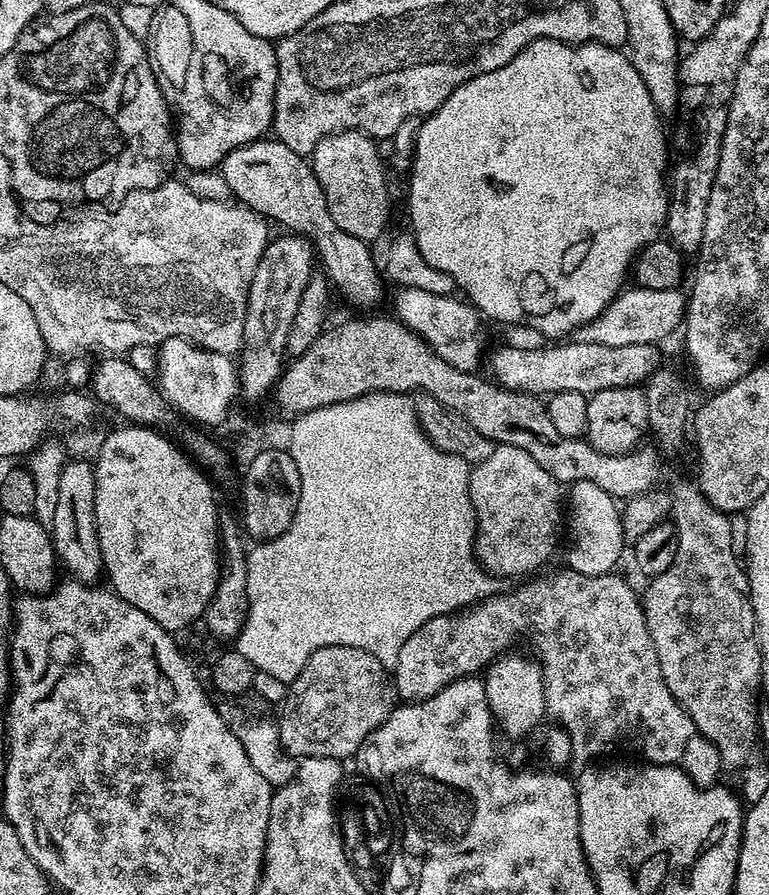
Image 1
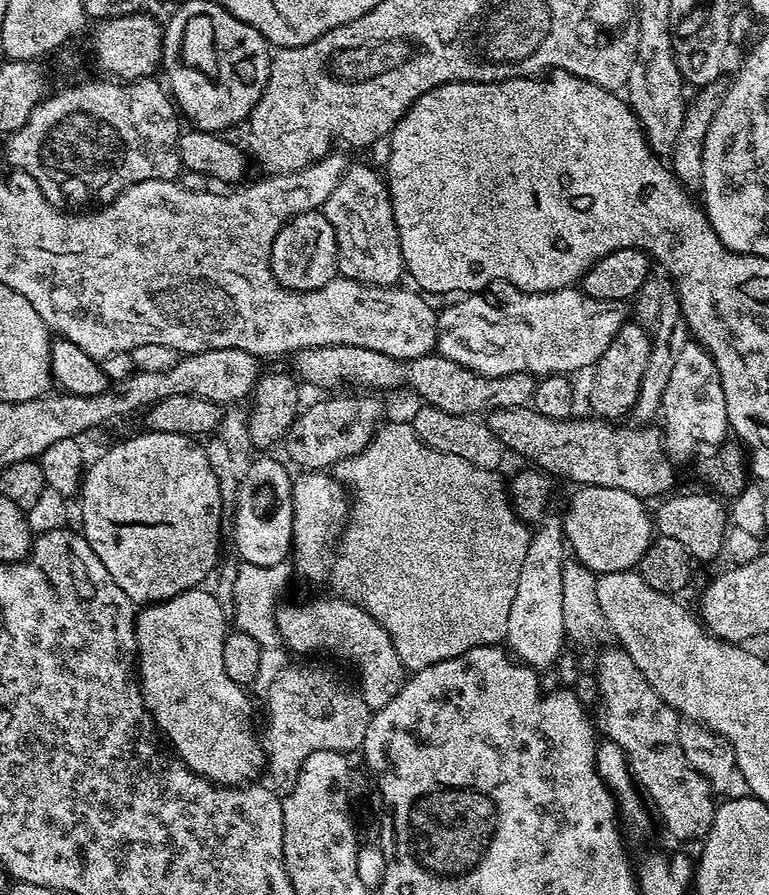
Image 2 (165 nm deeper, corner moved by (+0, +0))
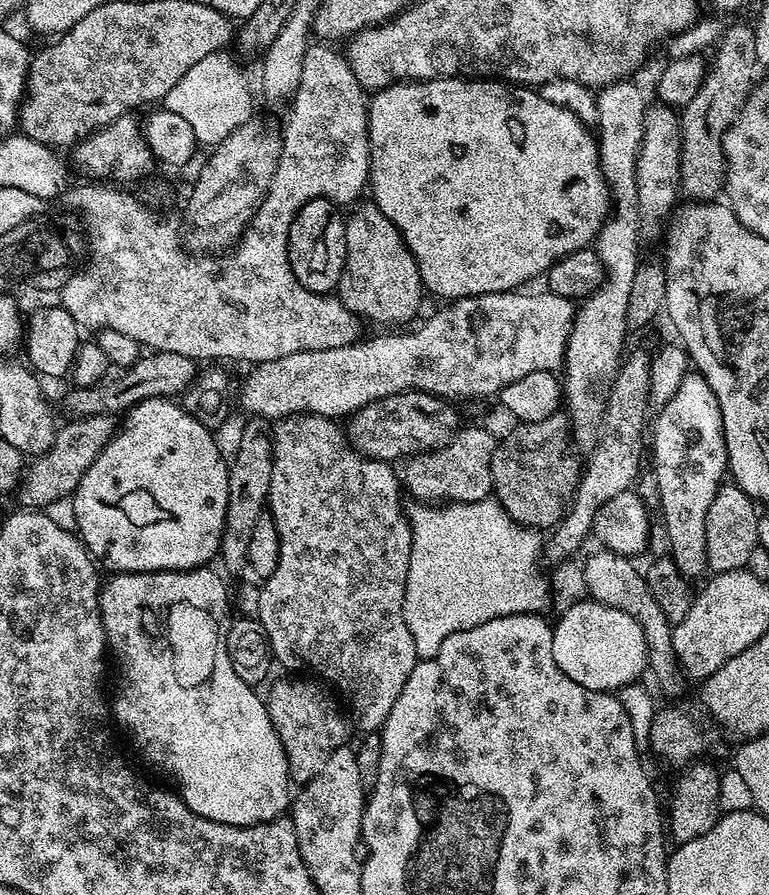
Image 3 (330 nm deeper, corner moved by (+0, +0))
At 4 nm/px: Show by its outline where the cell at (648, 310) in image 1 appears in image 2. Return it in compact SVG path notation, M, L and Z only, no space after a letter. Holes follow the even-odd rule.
M579 287L560 288L557 292L526 292L512 294L505 304L491 304L484 294L468 294L456 298L438 316L438 352L458 362L479 376L505 376L515 372L531 372L537 378L553 374L572 374L579 368L591 369L602 358L606 346L622 326L629 323L630 308L625 301L606 302L585 296Z

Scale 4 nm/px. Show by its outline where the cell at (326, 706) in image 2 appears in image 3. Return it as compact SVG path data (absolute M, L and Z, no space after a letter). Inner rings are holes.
M315 679L274 680L271 681L272 689L266 695L268 717L276 727L276 733L284 747L289 781L293 785L303 786L328 761L334 750L349 743L350 720L342 711L341 705L332 701L333 693L323 683Z

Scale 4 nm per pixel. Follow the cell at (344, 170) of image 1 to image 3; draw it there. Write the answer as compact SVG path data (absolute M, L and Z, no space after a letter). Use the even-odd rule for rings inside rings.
M367 203L352 217L349 215L344 226L346 258L344 273L338 285L338 298L352 313L365 321L404 324L415 318L420 299L426 296L426 289L420 283L420 271L414 254L406 246L400 231L375 203Z

